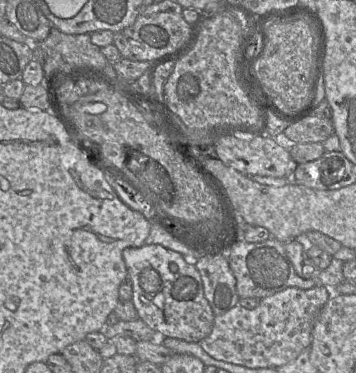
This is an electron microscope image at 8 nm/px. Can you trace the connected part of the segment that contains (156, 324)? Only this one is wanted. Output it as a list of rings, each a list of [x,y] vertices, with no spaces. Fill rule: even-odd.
[[[158,244],[128,247],[122,256],[132,282],[133,305],[139,318],[151,329],[165,337],[196,343],[211,333],[215,315],[204,296],[201,276],[195,265],[187,262],[182,254]],[[145,268],[153,268],[159,273],[161,290],[154,295],[146,292],[140,284],[140,274]]]

